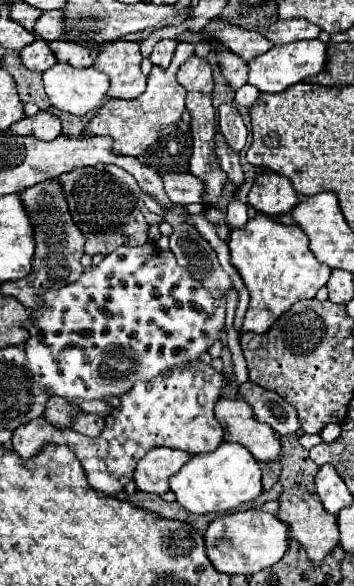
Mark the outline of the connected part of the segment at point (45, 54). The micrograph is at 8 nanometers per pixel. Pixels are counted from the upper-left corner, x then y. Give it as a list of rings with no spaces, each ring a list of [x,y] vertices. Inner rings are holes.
[[[37,38],[33,44],[25,46],[25,48],[19,52],[19,56],[21,56],[21,62],[23,62],[29,70],[35,70],[35,72],[45,72],[45,70],[49,70],[49,68],[57,62],[57,58],[55,58],[53,52],[49,50],[47,42],[45,42],[45,40],[39,40],[39,38]]]

